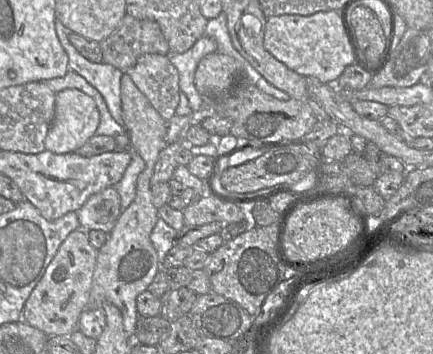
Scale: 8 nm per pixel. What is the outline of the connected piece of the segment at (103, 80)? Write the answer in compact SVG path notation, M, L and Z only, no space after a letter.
M55 20L58 39L69 58L69 70L85 78L103 96L113 119L125 129L121 102L123 72L106 63L93 63L83 57L69 41L69 30Z

